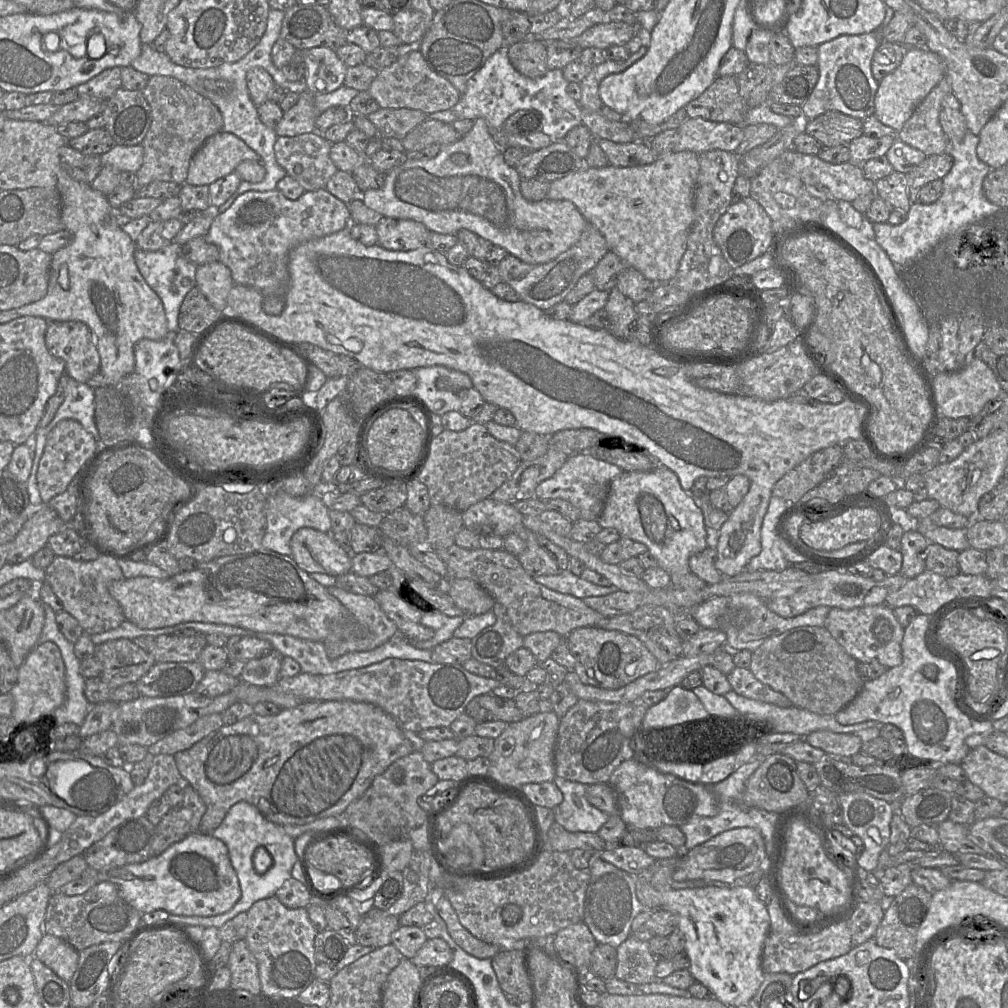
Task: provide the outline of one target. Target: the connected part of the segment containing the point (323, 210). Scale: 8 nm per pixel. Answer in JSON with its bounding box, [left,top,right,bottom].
[206,188,351,315]

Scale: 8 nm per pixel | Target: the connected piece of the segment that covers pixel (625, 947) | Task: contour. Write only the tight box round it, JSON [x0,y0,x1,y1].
[616,935,662,985]

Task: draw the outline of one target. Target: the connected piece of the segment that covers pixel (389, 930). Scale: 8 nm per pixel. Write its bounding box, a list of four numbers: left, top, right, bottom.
[354,907,399,948]

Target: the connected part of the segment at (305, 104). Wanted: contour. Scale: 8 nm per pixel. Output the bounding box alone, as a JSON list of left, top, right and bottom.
[275,93,320,137]

